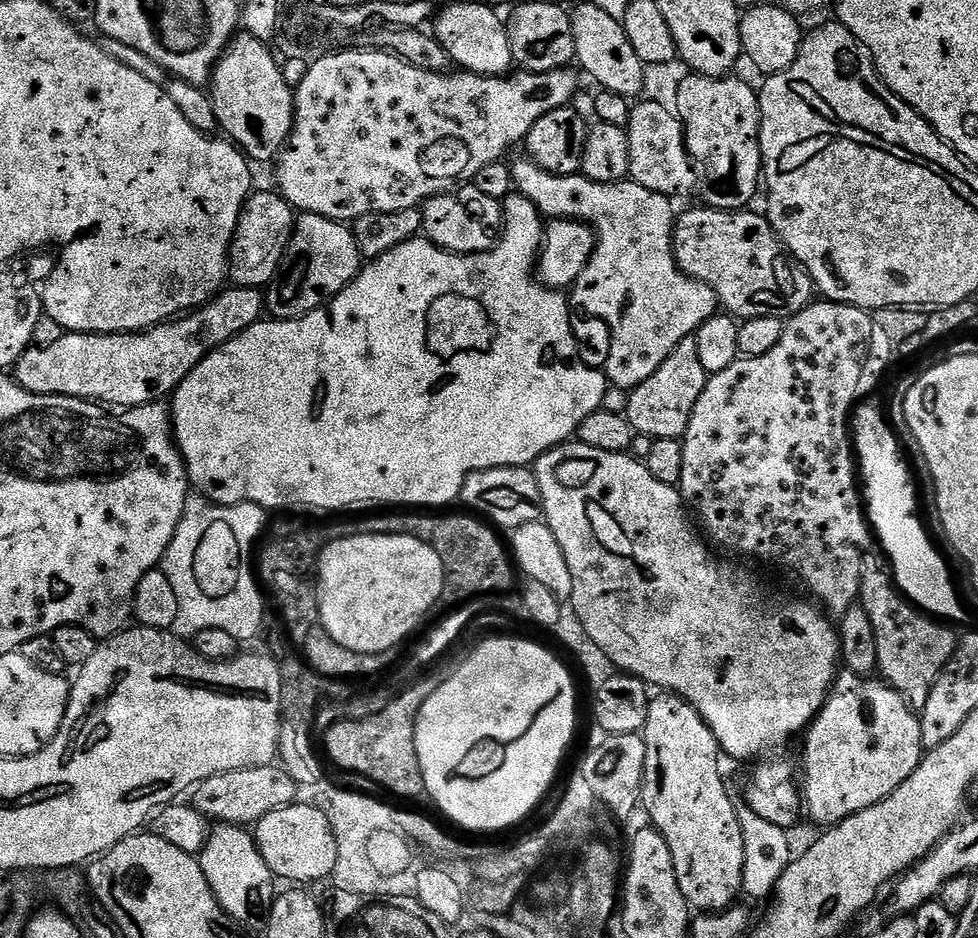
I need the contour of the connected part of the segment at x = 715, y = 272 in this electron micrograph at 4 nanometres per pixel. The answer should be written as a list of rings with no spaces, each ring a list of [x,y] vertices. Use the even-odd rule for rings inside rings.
[[[699,207],[677,215],[672,253],[684,275],[714,290],[725,313],[741,321],[771,316],[794,318],[813,303],[814,285],[808,271],[782,250],[767,215],[759,216],[753,210]]]

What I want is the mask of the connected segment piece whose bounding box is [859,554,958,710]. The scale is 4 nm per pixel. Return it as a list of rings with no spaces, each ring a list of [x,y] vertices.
[[[869,554],[864,558],[859,603],[866,610],[866,614],[870,614],[870,622],[874,622],[874,634],[878,638],[879,675],[913,709],[919,710],[926,706],[937,678],[956,653],[958,636],[948,628],[939,628],[935,619],[917,610],[901,595],[885,557],[880,556]]]

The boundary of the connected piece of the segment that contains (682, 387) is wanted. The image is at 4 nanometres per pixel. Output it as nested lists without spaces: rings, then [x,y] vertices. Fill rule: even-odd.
[[[695,335],[687,336],[672,351],[670,358],[666,358],[666,362],[662,362],[662,366],[658,366],[658,370],[654,370],[650,378],[646,378],[646,382],[627,393],[629,406],[626,415],[632,424],[633,433],[649,436],[652,440],[683,438],[690,426],[694,406],[698,398],[702,398],[702,390],[708,384],[709,375],[698,359]]]

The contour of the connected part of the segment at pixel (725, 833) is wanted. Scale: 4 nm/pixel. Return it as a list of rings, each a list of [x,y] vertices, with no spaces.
[[[660,694],[652,701],[646,726],[643,730],[646,742],[646,770],[644,771],[643,811],[648,811],[651,827],[657,828],[674,854],[674,870],[678,874],[678,886],[686,898],[689,909],[700,914],[725,912],[737,903],[736,895],[743,893],[742,826],[736,817],[736,804],[728,797],[728,788],[720,777],[720,744],[714,738],[710,726],[687,704],[683,696]]]

